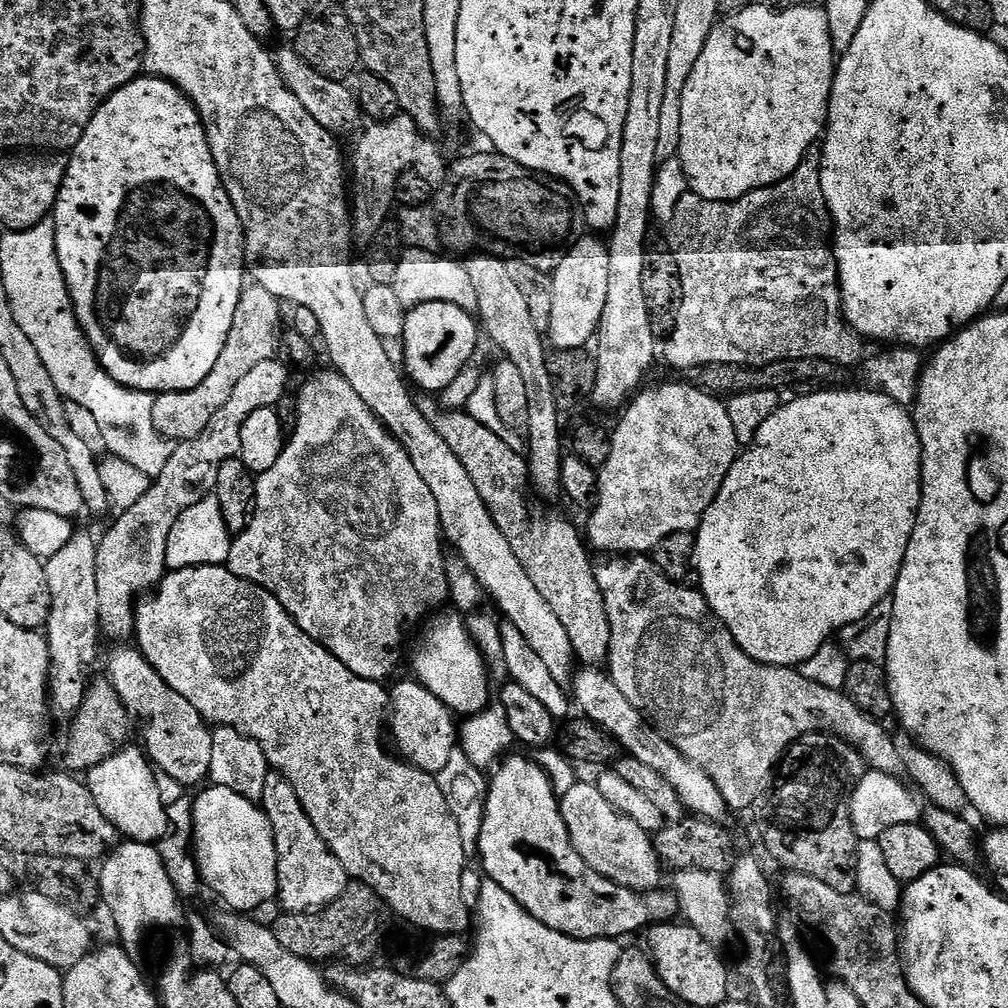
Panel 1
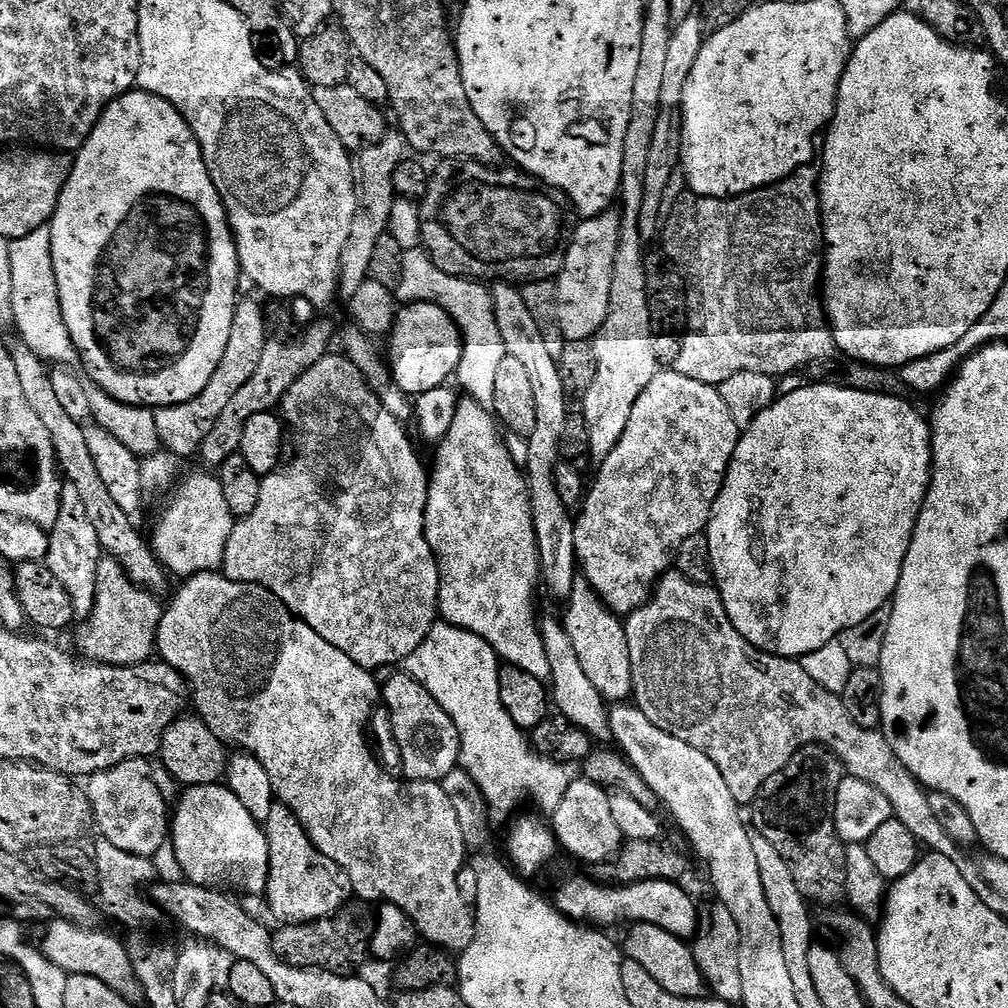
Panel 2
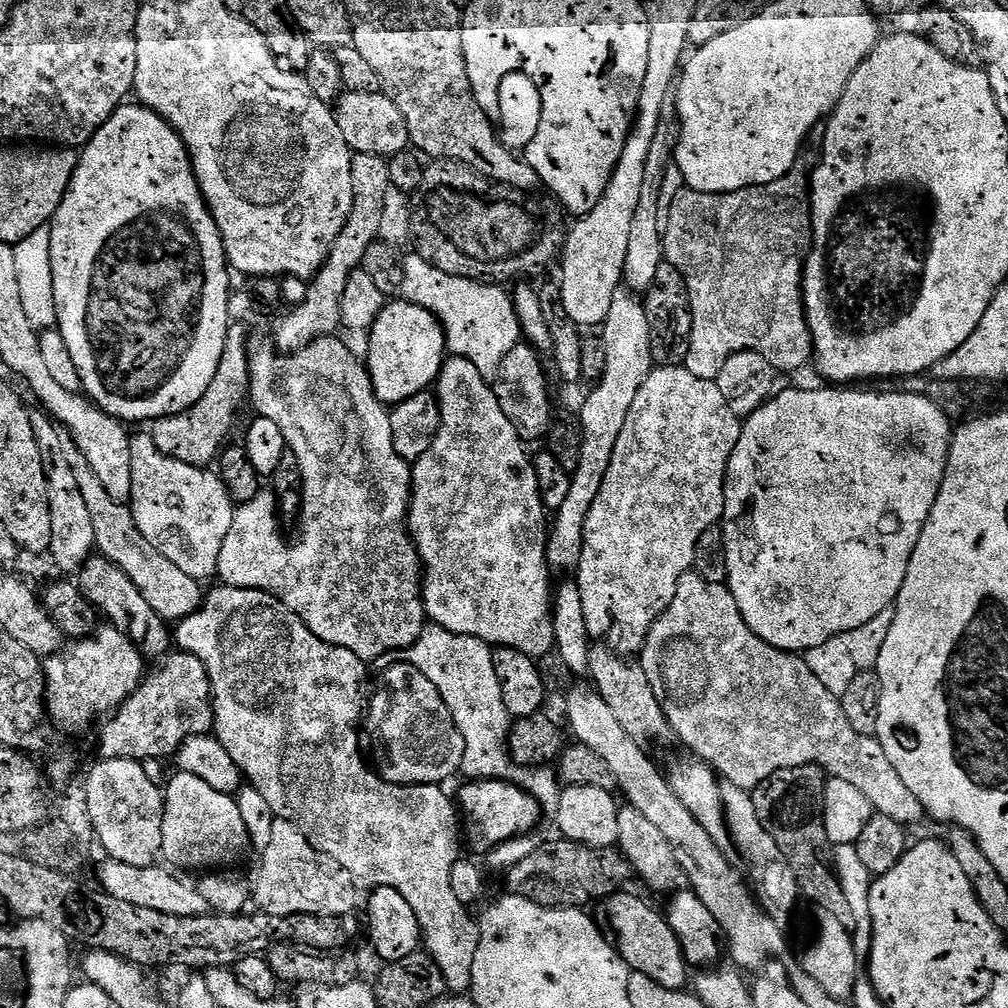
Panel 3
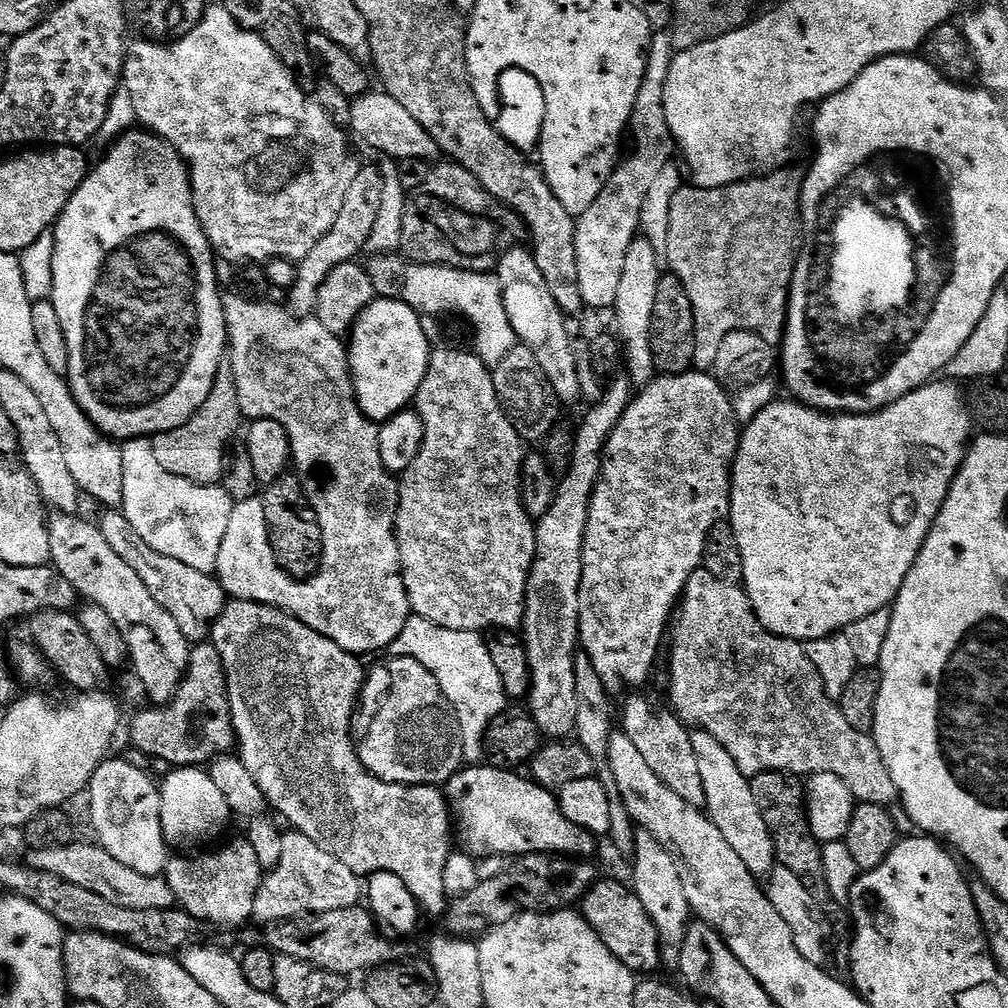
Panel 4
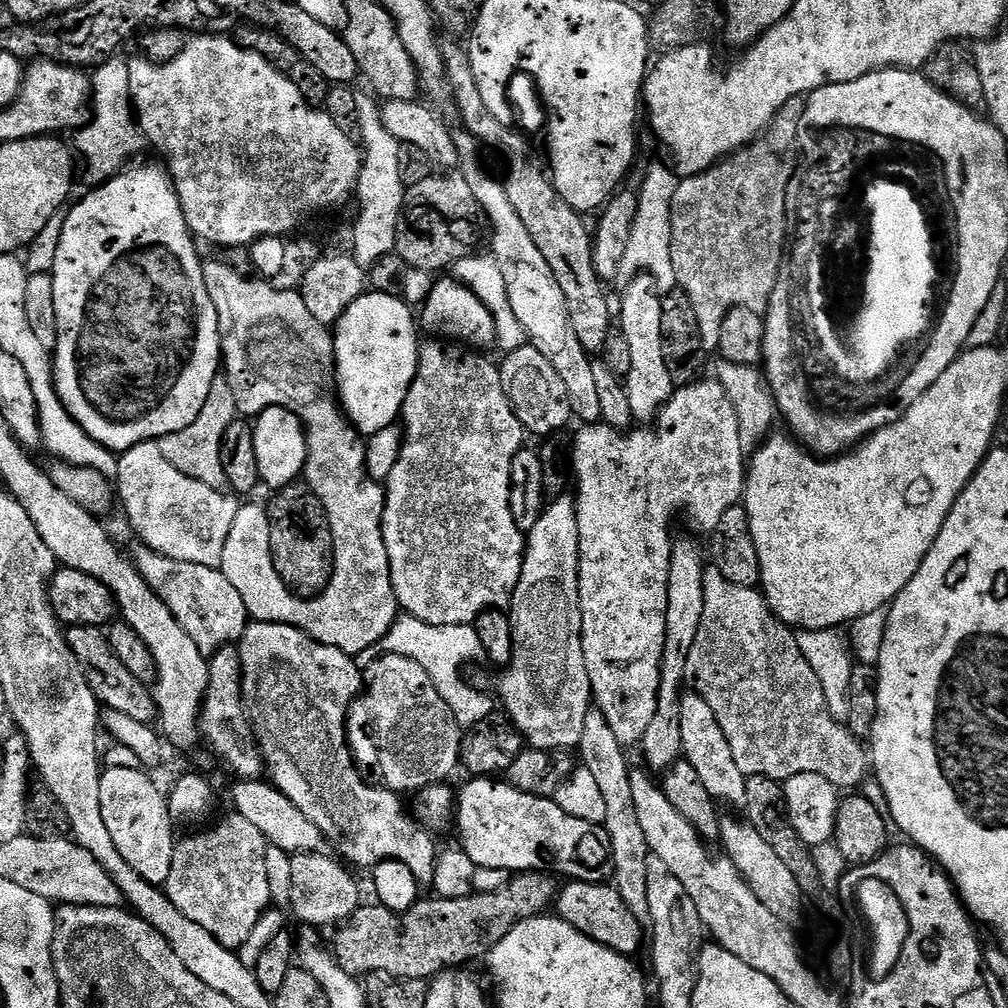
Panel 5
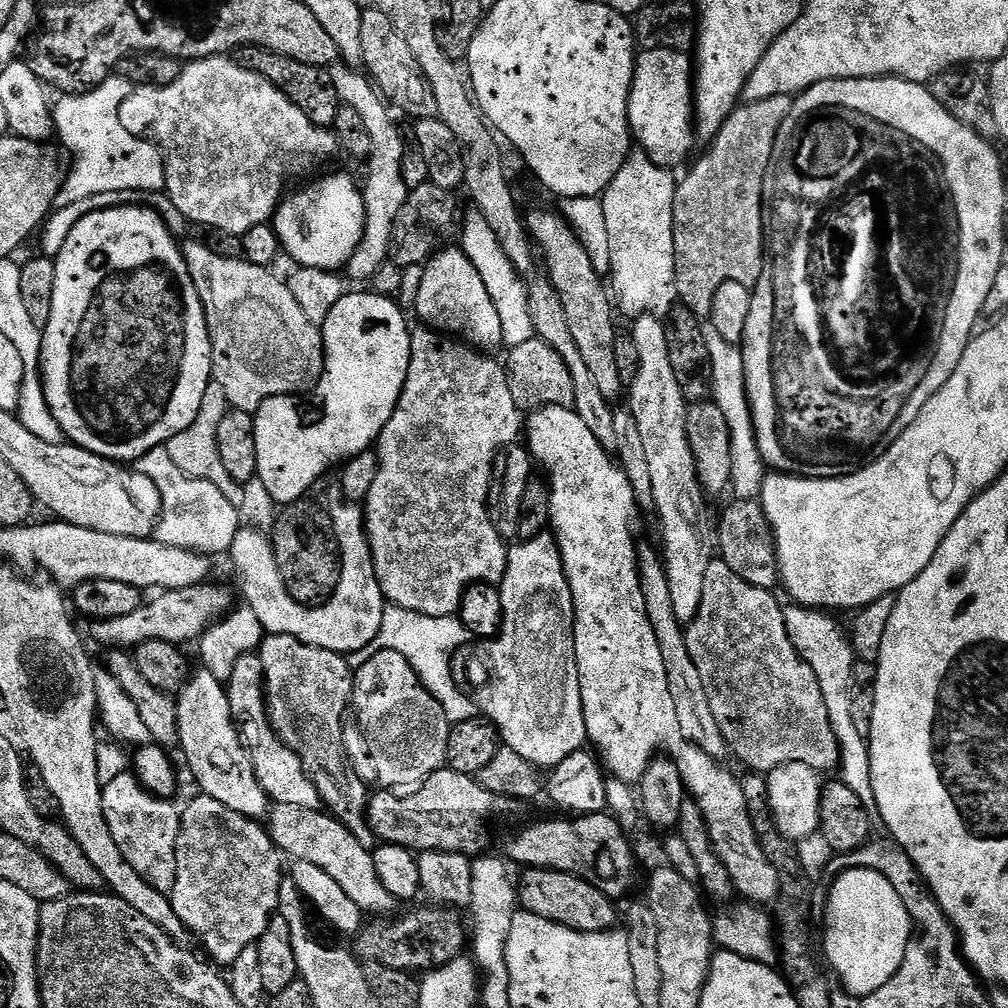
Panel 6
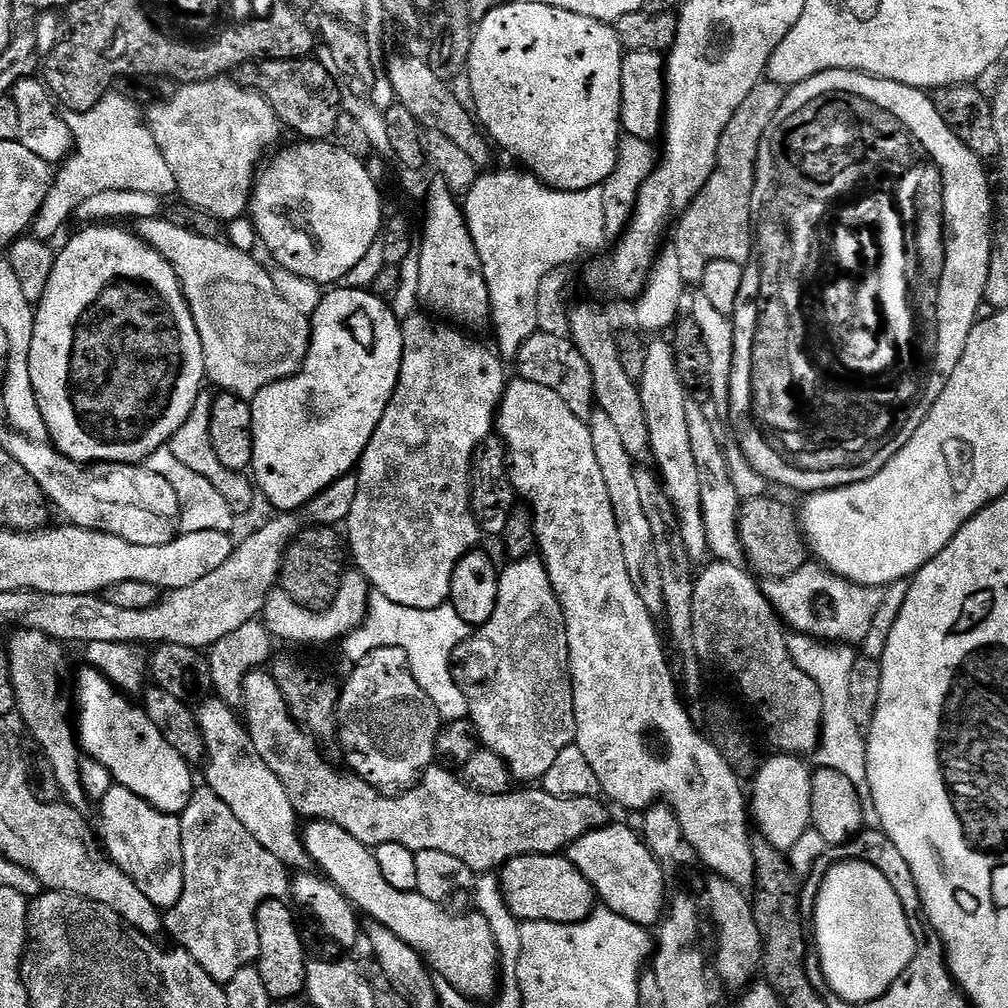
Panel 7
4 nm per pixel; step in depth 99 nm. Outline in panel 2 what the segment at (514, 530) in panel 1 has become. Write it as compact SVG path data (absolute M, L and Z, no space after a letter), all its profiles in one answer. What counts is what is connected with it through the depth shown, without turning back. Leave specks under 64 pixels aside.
M583 578L577 579L566 607L568 609L562 615L562 623L566 634L570 634L574 642L574 650L578 653L578 662L582 665L586 678L590 678L594 690L602 694L605 702L627 701L633 695L638 681L632 672L625 621L600 601L599 594Z

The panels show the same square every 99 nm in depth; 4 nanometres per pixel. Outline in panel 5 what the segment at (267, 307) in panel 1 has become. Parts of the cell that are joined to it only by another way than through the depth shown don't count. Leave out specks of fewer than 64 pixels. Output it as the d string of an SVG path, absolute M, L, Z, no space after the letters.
M217 378L210 386L210 395L202 410L186 430L178 430L174 434L166 434L158 442L162 450L162 458L174 466L174 470L182 470L186 478L194 478L194 482L202 482L202 486L210 486L210 490L228 492L226 470L222 470L222 438L226 426L238 419L234 390L230 390L227 378Z

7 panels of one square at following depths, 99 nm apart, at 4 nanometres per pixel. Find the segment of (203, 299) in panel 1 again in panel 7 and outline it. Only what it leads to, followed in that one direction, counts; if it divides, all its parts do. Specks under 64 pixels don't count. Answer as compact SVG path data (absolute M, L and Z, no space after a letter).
M84 226L80 233L56 252L54 270L50 274L50 282L46 286L46 294L35 305L36 321L34 322L34 338L30 338L30 382L34 386L34 394L38 398L38 410L42 410L42 418L46 422L49 441L57 452L66 458L77 460L79 464L118 464L139 465L147 461L154 450L165 447L172 435L190 418L190 410L194 410L194 402L202 390L200 383L205 383L204 347L198 334L198 326L194 326L194 318L190 314L190 306L180 289L178 278L162 258L146 241L141 240L135 231L127 232L124 226Z

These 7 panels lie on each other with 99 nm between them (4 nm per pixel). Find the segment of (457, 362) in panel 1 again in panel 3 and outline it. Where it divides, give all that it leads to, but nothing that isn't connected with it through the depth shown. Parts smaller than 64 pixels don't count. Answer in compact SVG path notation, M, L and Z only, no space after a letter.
M403 298L385 303L382 314L374 322L372 331L367 333L366 340L368 340L366 367L372 379L374 394L381 404L385 406L401 404L406 402L406 398L414 398L414 394L427 392L435 385L446 359L444 327L436 321L434 314L422 310L422 306L414 306Z

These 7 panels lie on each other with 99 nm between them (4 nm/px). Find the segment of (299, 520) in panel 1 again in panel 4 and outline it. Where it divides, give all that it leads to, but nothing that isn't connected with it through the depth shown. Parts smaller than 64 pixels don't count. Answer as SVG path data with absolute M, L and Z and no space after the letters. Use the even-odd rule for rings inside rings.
M244 294L225 295L223 301L224 321L228 327L227 351L238 386L241 413L249 421L276 420L288 432L295 471L322 530L322 554L314 576L303 582L285 576L277 566L268 541L263 499L242 500L230 514L230 526L226 526L222 550L218 550L214 575L231 599L280 608L357 658L364 658L367 652L383 653L394 638L402 634L402 626L406 626L409 616L413 615L396 537L400 482L382 466L382 454L378 454L380 429L377 421L369 420L356 400L345 341L330 334L322 322L301 318L283 303L262 304L266 302ZM268 576L273 576L272 584L268 584Z

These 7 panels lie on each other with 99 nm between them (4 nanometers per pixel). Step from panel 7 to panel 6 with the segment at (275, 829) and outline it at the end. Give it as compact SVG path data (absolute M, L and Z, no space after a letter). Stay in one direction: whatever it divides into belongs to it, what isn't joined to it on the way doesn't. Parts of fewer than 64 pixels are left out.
M203 670L193 671L189 675L187 684L180 689L175 697L176 717L178 718L178 752L184 755L184 760L188 763L188 768L192 771L192 776L196 779L196 784L201 793L218 802L222 806L230 806L238 814L257 822L263 821L269 815L270 801L262 786L258 782L258 774L254 770L252 756L248 753L248 746L244 743L239 728L232 718L230 710L230 698L227 687L214 674Z

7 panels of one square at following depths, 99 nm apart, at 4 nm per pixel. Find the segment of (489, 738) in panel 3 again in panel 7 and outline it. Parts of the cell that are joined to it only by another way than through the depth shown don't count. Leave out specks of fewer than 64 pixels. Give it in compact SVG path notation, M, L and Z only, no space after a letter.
M373 591L368 597L368 612L359 628L356 628L343 641L344 656L351 662L366 659L371 652L383 648L397 648L408 655L414 678L422 690L434 702L441 721L469 719L468 699L463 688L456 685L452 676L452 656L458 645L464 643L470 635L470 629L462 618L458 618L458 610L446 603L434 610L414 610L410 606L398 606L398 602L390 602L380 592Z

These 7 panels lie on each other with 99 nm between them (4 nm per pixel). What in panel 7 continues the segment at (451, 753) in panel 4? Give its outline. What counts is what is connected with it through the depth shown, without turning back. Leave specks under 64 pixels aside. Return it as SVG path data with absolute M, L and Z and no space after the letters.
M383 648L377 652L371 652L366 659L359 661L355 665L356 668L348 676L348 681L343 681L340 690L340 708L336 712L336 722L338 725L338 745L344 751L344 760L349 764L351 771L359 776L361 780L372 788L379 788L381 790L404 790L409 786L417 783L418 777L428 768L433 767L436 758L436 739L442 727L442 721L438 710L434 706L434 702L430 702L430 698L426 694L426 690L422 690L422 686L418 686L418 682L412 673L412 667L408 661L408 655L397 648Z

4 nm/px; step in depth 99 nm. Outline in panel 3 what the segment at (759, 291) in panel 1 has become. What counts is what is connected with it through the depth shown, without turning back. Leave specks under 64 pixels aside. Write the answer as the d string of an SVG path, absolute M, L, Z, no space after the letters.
M803 166L790 169L778 182L770 182L766 186L747 188L737 192L722 194L706 194L685 186L670 205L670 218L664 231L664 259L686 278L686 290L690 294L692 307L692 333L690 334L690 350L686 354L682 367L690 370L694 378L714 380L722 374L722 366L726 366L726 358L739 352L757 352L774 366L777 373L796 372L813 355L812 337L808 335L808 321L804 319L804 263L812 251L812 201L810 199L810 172Z

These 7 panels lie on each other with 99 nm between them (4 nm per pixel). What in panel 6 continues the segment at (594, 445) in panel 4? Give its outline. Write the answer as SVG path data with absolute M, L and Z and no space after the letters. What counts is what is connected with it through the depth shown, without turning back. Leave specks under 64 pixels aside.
M541 534L529 540L520 540L513 543L508 550L508 565L504 579L498 585L500 597L502 598L502 614L504 621L500 627L500 632L491 640L477 643L477 648L472 652L472 680L480 684L483 680L488 680L480 688L478 695L478 708L483 719L489 720L498 730L501 745L514 754L519 754L526 758L536 768L541 770L551 770L562 762L562 758L570 758L570 754L581 751L589 743L588 731L586 730L586 714L582 710L582 686L580 685L580 675L578 674L578 658L576 657L576 647L574 646L574 626L576 625L576 611L574 610L574 598L570 594L570 582L566 578L566 570L562 562L560 547L556 544L555 535Z

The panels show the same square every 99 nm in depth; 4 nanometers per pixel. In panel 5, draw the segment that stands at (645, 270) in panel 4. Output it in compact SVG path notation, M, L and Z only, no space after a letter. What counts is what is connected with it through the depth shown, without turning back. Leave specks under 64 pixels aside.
M638 275L623 289L624 297L618 308L618 328L630 346L630 374L626 377L628 401L633 417L640 422L652 422L672 396L674 381L666 366L662 342L662 314L666 307L662 293L656 288L654 277Z

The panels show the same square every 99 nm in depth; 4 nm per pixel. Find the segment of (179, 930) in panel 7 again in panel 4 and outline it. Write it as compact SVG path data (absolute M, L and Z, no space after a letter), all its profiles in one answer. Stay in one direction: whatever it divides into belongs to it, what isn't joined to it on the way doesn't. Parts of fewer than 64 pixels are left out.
M240 838L217 852L208 852L205 856L196 855L200 854L176 854L168 861L166 879L176 904L198 922L204 923L205 920L206 923L217 924L220 928L236 928L239 924L249 923L253 919L254 898L258 894L262 879L262 869L258 854L254 854L254 846L250 846L247 838Z

